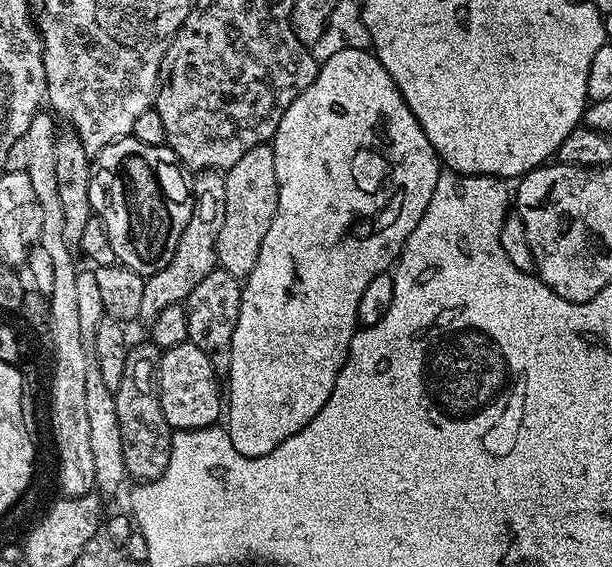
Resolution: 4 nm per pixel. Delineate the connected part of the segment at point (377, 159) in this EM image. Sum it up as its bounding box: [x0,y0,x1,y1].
[227,48,443,458]

